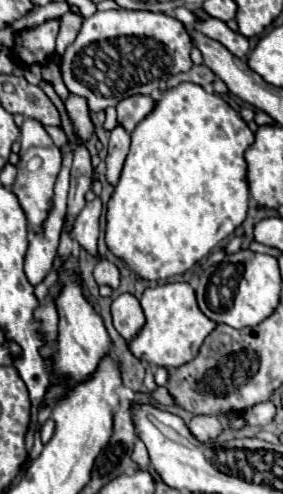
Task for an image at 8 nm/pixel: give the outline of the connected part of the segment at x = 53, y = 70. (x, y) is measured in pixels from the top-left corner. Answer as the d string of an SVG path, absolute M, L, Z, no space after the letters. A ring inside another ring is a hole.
M49 62L49 64L43 68L43 78L45 78L47 82L51 82L51 84L53 84L55 92L57 92L61 98L63 98L63 94L69 94L67 86L65 86L65 84L63 84L63 80L61 80L59 66L57 66L55 62Z

